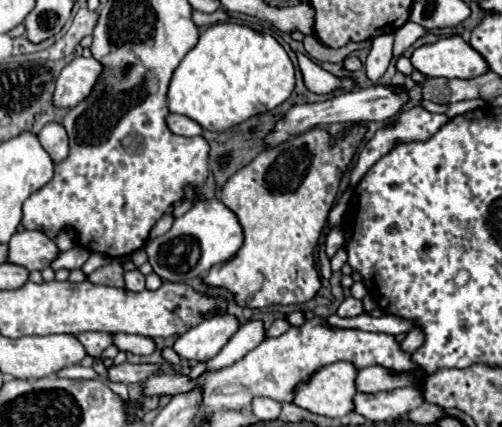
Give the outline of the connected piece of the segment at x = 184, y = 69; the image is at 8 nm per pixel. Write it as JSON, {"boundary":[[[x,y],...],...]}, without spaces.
{"boundary":[[[238,23],[210,25],[198,45],[176,67],[170,89],[170,113],[186,115],[208,131],[224,131],[252,115],[272,111],[294,89],[294,65],[282,45],[266,33]]]}

